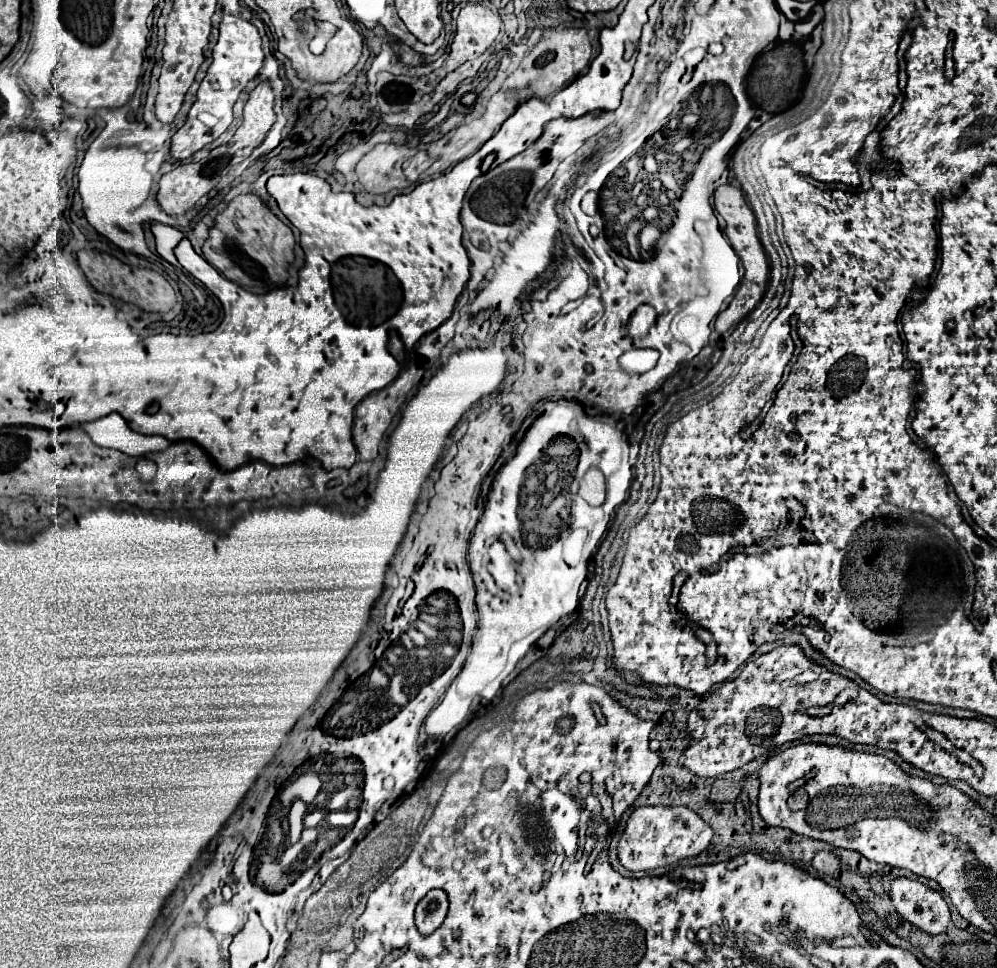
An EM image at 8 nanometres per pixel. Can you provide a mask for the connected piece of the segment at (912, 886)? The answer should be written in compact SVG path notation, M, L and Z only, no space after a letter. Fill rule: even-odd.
M907 877L895 879L891 885L891 899L897 913L925 933L939 935L951 921L951 911L945 899L919 881Z

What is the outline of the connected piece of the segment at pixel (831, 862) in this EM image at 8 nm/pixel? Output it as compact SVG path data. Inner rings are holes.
M819 851L815 857L813 857L813 867L821 873L827 873L827 875L833 875L833 871L839 867L839 857L835 857L833 853L829 851Z

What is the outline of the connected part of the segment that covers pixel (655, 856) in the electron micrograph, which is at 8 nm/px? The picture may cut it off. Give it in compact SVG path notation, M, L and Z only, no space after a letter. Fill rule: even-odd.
M637 807L625 825L619 839L617 857L629 871L647 871L663 867L663 855L673 859L687 859L699 855L709 847L713 829L689 807Z

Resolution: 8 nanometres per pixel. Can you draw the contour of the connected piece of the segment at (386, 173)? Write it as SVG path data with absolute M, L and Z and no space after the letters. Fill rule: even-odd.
M383 143L377 145L373 151L369 151L359 163L357 163L357 181L367 193L383 195L391 189L405 189L411 183L403 175L401 169L401 153L397 145Z

